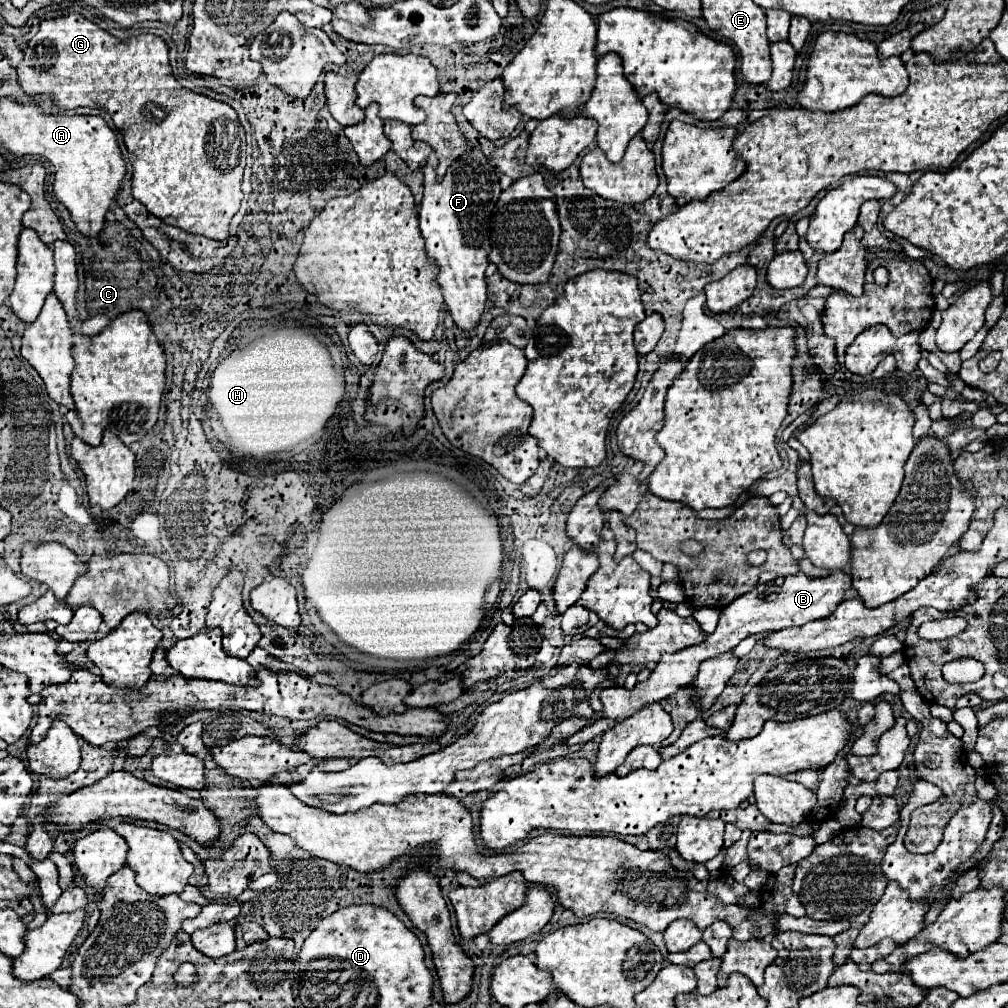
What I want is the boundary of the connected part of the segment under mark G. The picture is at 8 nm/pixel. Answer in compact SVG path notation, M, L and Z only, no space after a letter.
M79 13L41 21L37 35L29 41L23 61L17 65L19 85L27 95L51 95L59 109L95 107L111 115L115 127L123 131L123 141L133 159L133 197L139 199L149 213L167 225L187 233L221 241L229 235L229 223L239 211L243 199L241 179L245 169L245 131L235 109L207 95L193 93L179 85L173 77L167 45L157 35L139 35L117 39L99 29L93 21Z

